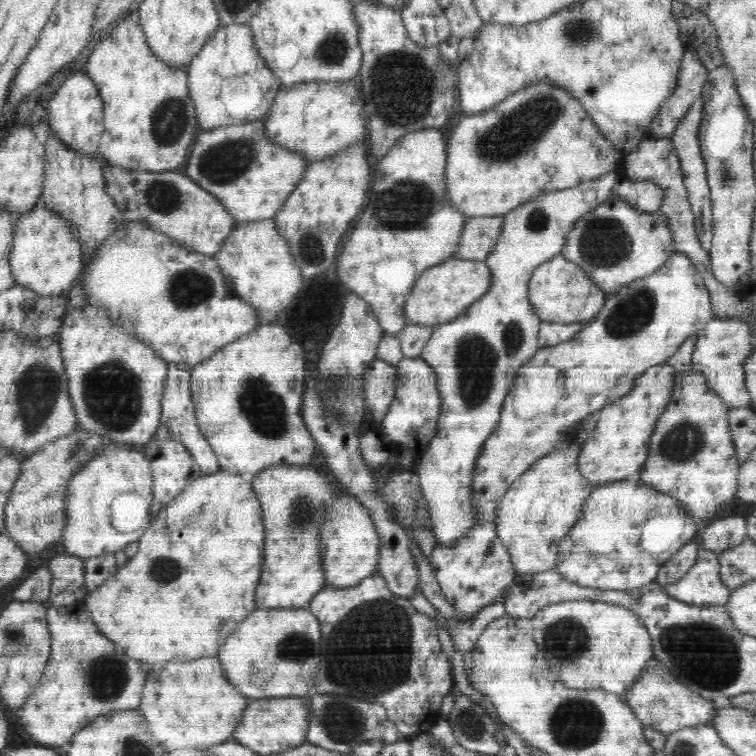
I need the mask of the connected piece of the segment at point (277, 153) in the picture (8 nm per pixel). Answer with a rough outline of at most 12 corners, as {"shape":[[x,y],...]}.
{"shape":[[264,119],[200,130],[185,176],[238,222],[273,219],[308,160]]}

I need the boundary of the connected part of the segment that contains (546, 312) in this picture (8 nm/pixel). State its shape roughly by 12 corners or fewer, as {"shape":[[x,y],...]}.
{"shape":[[562,254],[540,264],[529,299],[541,321],[593,320],[606,294]]}

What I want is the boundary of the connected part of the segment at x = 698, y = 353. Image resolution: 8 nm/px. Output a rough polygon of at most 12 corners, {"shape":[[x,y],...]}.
{"shape":[[713,317],[697,335],[692,370],[730,409],[751,402],[744,362],[752,327]]}

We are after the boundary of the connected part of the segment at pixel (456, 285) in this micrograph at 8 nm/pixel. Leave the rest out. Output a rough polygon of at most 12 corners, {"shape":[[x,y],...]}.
{"shape":[[485,261],[426,269],[404,304],[406,324],[460,316],[493,284]]}

